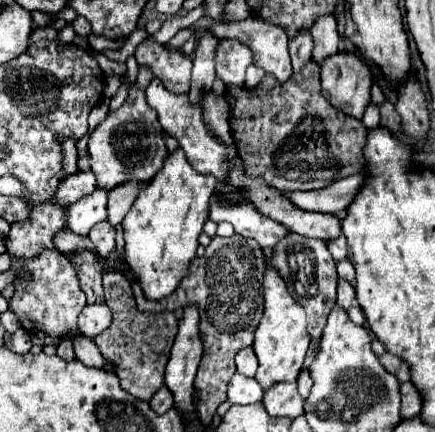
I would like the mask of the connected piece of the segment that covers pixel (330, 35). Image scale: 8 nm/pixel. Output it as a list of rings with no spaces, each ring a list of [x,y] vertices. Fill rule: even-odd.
[[[320,16],[314,22],[314,26],[310,28],[310,34],[312,34],[312,40],[314,40],[312,60],[316,64],[322,64],[322,60],[340,52],[340,36],[338,36],[338,30],[336,30],[334,16]]]

